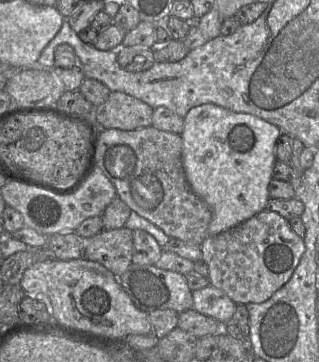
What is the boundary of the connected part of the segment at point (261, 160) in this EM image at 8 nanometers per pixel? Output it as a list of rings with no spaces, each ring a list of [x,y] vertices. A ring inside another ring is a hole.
[[[206,103],[191,108],[184,117],[182,162],[187,181],[193,192],[210,208],[212,218],[208,235],[229,230],[267,209],[270,199],[268,186],[273,179],[277,158],[275,146],[282,131],[275,125],[248,113],[237,113],[215,104]]]

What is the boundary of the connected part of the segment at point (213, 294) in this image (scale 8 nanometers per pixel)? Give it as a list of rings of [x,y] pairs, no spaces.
[[[212,285],[192,292],[195,311],[225,324],[235,313],[236,303],[228,295]]]

